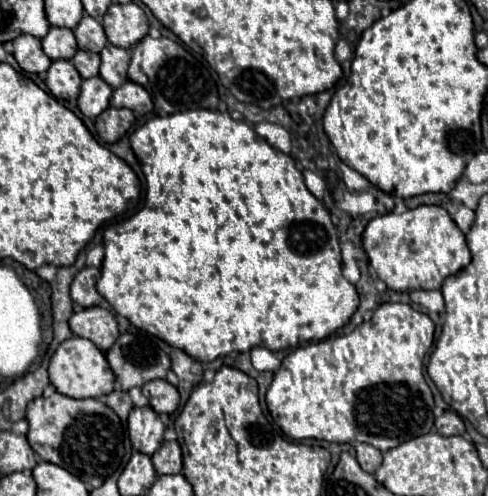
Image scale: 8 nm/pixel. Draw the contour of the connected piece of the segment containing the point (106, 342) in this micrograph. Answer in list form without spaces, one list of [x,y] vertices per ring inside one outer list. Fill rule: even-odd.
[[[100,306],[72,314],[68,324],[76,336],[92,340],[102,352],[106,352],[118,338],[118,324],[114,314]]]

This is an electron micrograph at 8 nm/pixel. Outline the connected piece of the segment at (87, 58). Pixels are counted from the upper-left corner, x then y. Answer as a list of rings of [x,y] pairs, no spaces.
[[[78,50],[76,56],[72,58],[72,64],[76,66],[78,74],[82,78],[92,78],[98,76],[98,68],[100,68],[100,54],[92,54],[86,50]]]

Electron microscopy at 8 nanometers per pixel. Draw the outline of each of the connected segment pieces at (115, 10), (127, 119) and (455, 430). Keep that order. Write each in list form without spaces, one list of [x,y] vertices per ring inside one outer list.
[[[134,2],[112,4],[102,18],[106,38],[118,48],[132,48],[148,34],[148,20]]]
[[[108,108],[106,112],[102,112],[102,114],[96,118],[94,126],[96,126],[98,136],[100,136],[104,142],[112,144],[112,142],[118,142],[118,140],[130,130],[132,122],[134,122],[134,114],[132,114],[130,110],[126,110],[126,108],[122,108],[122,110],[118,110],[118,108]]]
[[[444,412],[440,418],[436,418],[436,432],[440,436],[464,434],[464,422],[456,412]]]

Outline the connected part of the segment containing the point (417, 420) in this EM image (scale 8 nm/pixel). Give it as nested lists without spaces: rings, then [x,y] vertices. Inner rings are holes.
[[[382,304],[370,322],[362,322],[346,336],[332,336],[290,352],[266,392],[266,406],[274,422],[292,440],[316,438],[326,442],[366,442],[386,452],[434,428],[434,400],[422,374],[422,362],[434,340],[434,322],[410,304]]]

